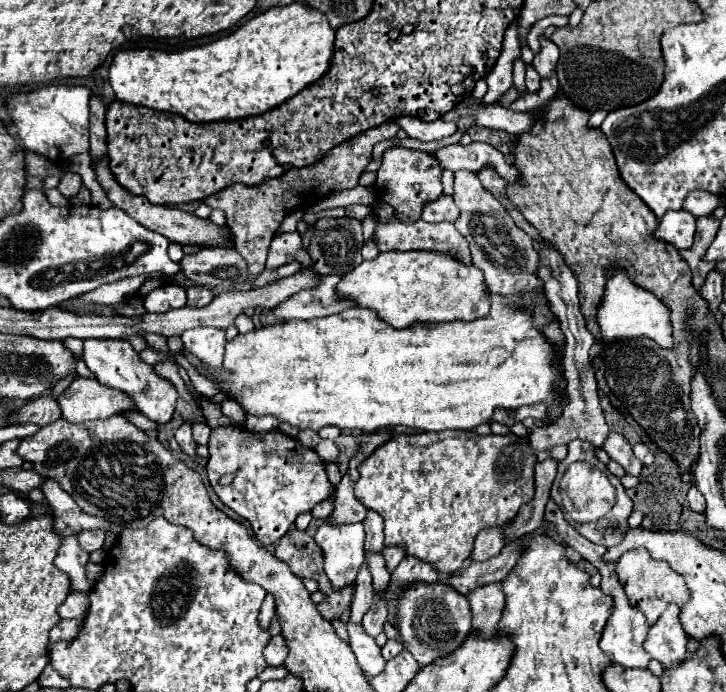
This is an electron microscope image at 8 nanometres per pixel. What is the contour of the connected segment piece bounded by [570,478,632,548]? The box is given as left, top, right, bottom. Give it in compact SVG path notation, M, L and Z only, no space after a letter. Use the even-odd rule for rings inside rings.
M610 478L614 488L616 488L616 504L614 508L598 522L588 522L588 524L578 524L570 522L578 534L588 538L594 544L600 546L614 546L622 540L622 536L628 530L628 516L632 512L632 500L626 496L626 488L620 484L618 478Z

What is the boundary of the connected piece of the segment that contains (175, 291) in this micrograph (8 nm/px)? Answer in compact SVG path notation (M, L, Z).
M174 284L158 286L144 298L146 312L168 312L182 306L186 306L186 292L182 286Z

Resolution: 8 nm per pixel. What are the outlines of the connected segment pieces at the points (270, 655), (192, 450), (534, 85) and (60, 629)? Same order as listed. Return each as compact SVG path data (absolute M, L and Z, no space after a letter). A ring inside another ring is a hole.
M278 634L278 636L274 636L274 638L268 642L268 646L266 646L266 650L264 650L266 664L268 664L268 666L274 666L274 668L284 666L286 656L288 656L288 644L286 644L284 636Z
M186 420L178 430L176 430L176 440L180 444L180 448L188 454L188 456L194 456L196 454L196 442L192 440L192 422Z
M526 64L526 88L528 92L536 92L540 88L540 74L530 64Z
M60 620L52 630L50 630L50 644L56 644L58 640L74 640L78 630L80 630L82 620Z

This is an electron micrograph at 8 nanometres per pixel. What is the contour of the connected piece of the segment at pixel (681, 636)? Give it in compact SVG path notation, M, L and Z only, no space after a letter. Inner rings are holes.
M668 604L666 612L658 618L658 622L650 626L644 648L662 666L674 666L686 658L688 654L686 646L688 646L688 636L678 620L678 606Z

